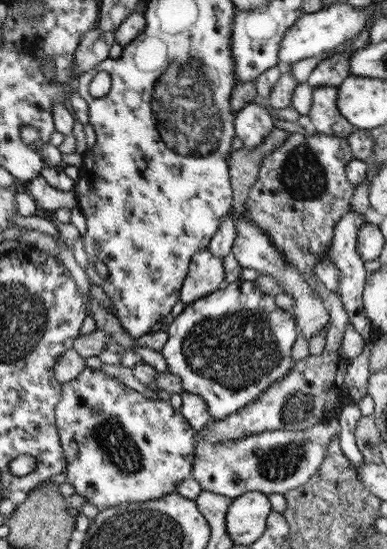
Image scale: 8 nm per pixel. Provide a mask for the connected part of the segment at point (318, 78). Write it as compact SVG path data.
M343 51L343 53L337 53L333 57L320 61L309 75L307 85L313 88L320 86L339 87L350 75L351 54L351 51Z

